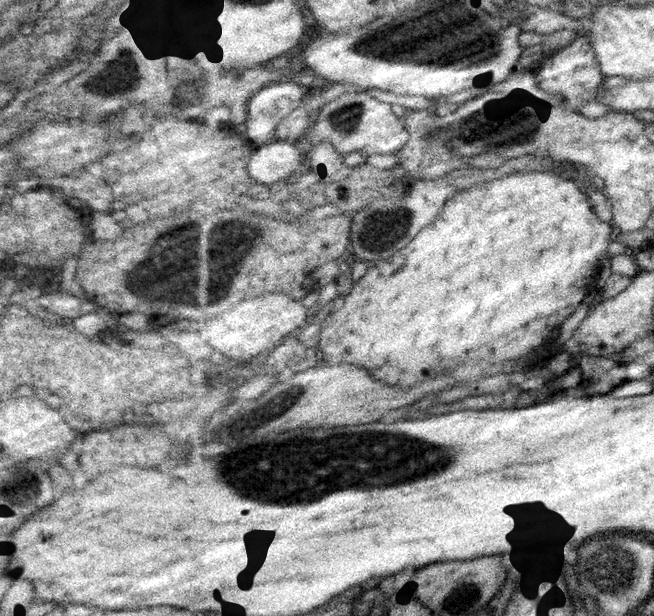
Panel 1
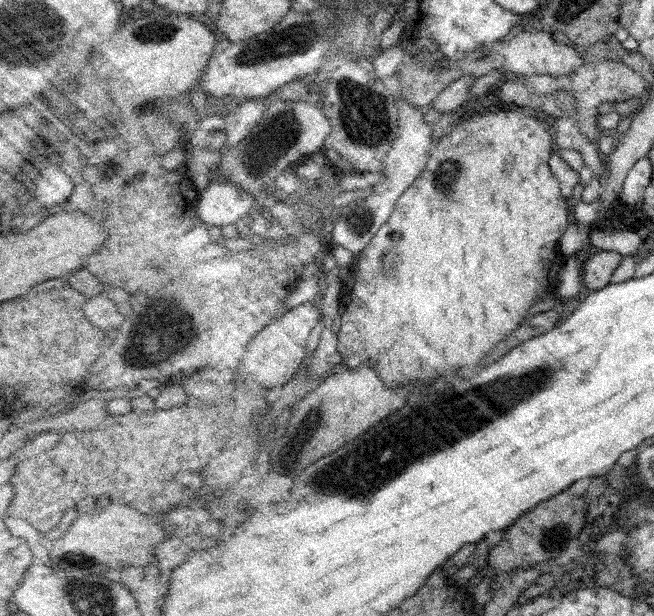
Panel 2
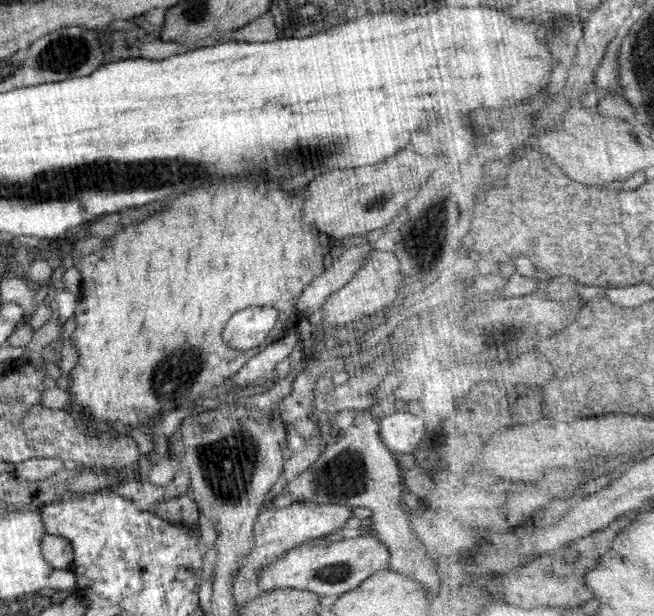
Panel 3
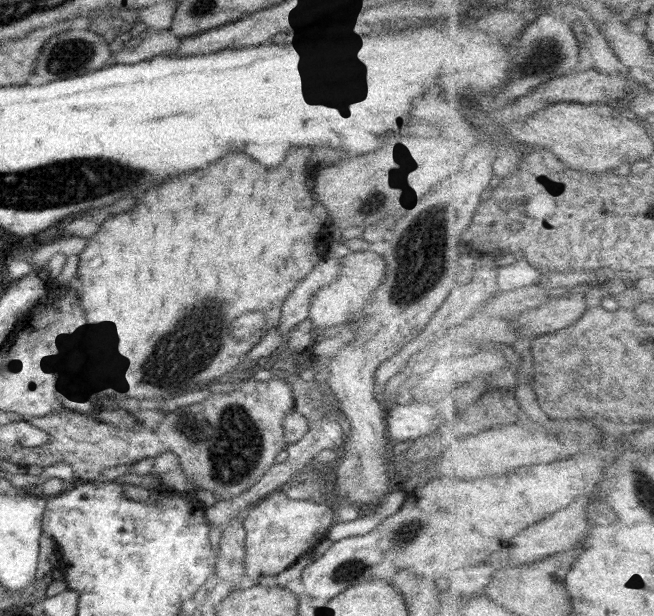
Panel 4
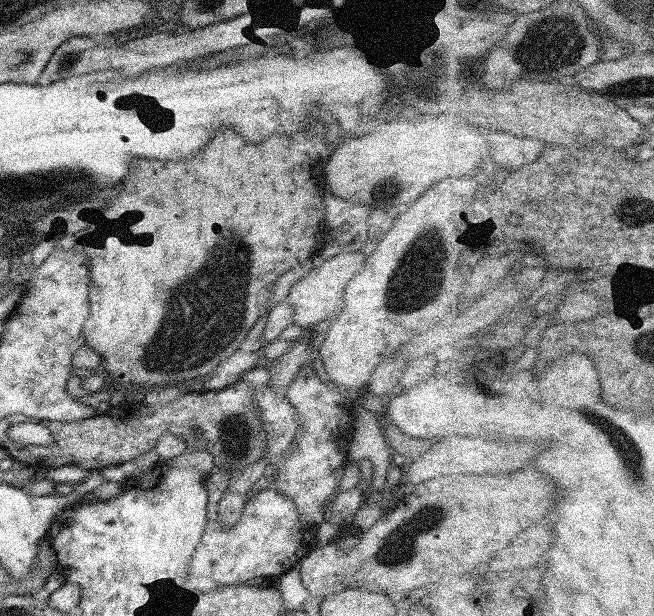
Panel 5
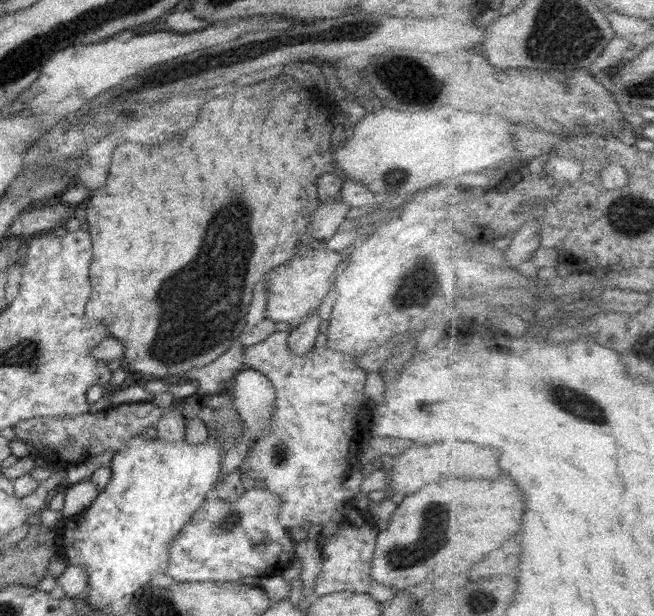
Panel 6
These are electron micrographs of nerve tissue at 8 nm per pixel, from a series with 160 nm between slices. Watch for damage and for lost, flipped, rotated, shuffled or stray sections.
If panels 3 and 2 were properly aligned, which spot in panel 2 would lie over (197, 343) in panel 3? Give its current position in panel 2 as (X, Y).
(439, 233)

